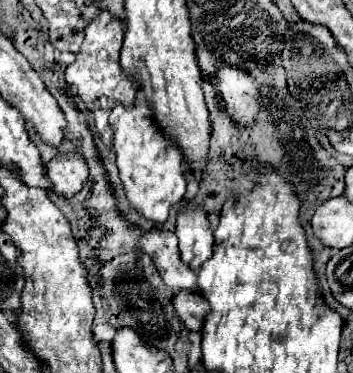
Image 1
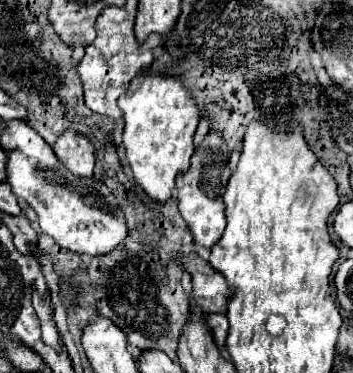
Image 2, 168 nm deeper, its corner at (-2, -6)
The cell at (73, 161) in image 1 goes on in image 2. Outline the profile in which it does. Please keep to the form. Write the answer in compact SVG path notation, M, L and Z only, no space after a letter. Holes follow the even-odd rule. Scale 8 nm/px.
M64 132L54 144L56 158L76 176L90 178L94 170L94 146L76 132Z

